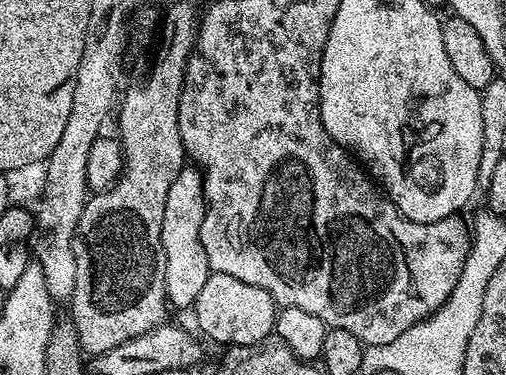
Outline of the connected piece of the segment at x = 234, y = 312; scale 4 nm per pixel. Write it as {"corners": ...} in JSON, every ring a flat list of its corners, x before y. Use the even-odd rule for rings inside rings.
{"corners":[[211,272,208,283,204,283,200,295,196,295,193,313,199,331,219,341,222,347,258,347,274,333,276,306,272,295,268,295,264,287,252,287,252,283,244,283,244,279,232,279,232,275]]}

